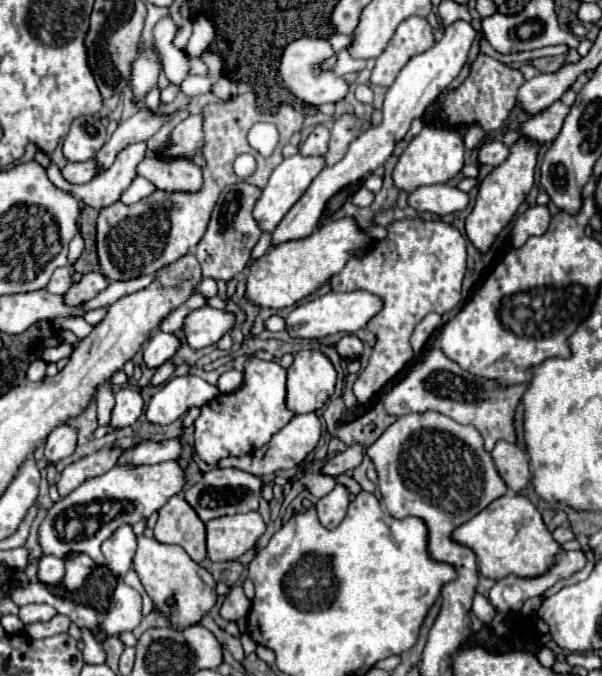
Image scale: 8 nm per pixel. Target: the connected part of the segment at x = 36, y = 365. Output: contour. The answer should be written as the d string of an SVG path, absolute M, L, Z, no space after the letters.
M34 361L34 363L30 365L26 377L28 377L28 381L42 381L44 375L46 375L46 363L42 363L42 361Z

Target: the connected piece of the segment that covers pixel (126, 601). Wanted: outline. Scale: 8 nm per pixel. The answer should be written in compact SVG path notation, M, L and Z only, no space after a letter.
M118 583L112 595L110 609L104 617L102 631L106 635L120 635L124 631L132 631L142 621L142 595L132 587Z

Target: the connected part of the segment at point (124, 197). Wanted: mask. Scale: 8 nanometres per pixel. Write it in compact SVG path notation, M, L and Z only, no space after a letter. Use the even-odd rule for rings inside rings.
M136 177L136 179L130 183L130 187L122 191L120 201L126 203L126 205L138 203L138 201L144 199L146 195L150 195L150 191L154 191L154 185L152 185L148 179L144 179L144 177Z

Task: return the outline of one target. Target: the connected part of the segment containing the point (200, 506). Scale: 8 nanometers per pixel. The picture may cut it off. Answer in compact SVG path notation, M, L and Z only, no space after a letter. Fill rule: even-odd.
M214 467L208 473L204 473L202 479L198 483L194 483L184 493L184 499L198 513L198 517L206 523L206 521L210 521L214 517L222 517L222 515L256 511L260 495L262 495L262 481L256 475L250 475L246 471L238 471L238 469L218 469L218 467Z

